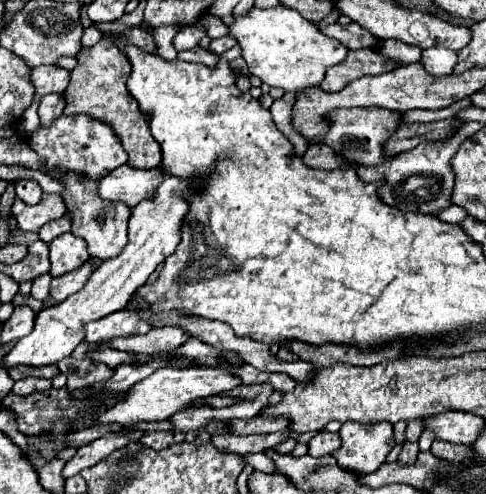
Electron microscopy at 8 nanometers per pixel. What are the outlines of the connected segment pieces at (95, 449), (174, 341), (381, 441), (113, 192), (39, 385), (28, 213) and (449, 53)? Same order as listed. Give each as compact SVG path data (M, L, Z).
M134 430L134 432L126 432L126 434L106 434L82 448L78 448L78 452L74 454L72 460L66 462L64 466L64 478L70 478L70 476L76 476L80 470L84 468L90 468L94 464L98 464L100 460L104 460L110 452L118 450L118 448L124 448L130 440L140 440L144 432L140 430Z
M162 326L152 328L146 334L138 336L126 336L126 338L110 338L104 342L98 342L98 346L108 344L110 348L124 350L130 354L146 354L146 356L158 356L170 350L176 350L180 344L188 340L188 334L178 326Z
M346 422L340 428L340 450L332 452L338 466L356 474L372 474L384 462L394 448L392 424L380 422L364 426L358 422Z
M120 166L98 182L98 192L104 200L118 200L128 206L136 206L142 200L152 200L160 182L162 174L158 168L136 170L132 166Z
M22 378L18 382L14 382L12 392L18 396L28 396L32 392L40 392L40 390L48 390L52 388L50 380L42 380L42 378Z
M44 194L42 200L34 206L28 206L22 200L16 200L12 206L12 214L16 216L20 230L28 232L38 232L46 222L62 218L64 210L66 204L62 202L60 194Z
M426 48L422 52L422 60L420 60L426 70L430 74L436 74L436 76L444 76L444 74L452 74L456 62L458 62L458 54L454 50L448 50L448 48Z

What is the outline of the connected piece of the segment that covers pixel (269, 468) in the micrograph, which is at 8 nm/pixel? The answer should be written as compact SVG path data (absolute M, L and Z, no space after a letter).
M246 454L244 460L246 460L248 464L252 464L254 470L258 470L258 472L264 472L264 474L278 474L274 462L272 462L270 458L266 458L266 454Z

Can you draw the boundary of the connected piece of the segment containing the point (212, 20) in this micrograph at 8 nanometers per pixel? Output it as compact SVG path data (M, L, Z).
M212 15L200 18L193 25L203 27L211 39L228 35L228 26L220 18Z

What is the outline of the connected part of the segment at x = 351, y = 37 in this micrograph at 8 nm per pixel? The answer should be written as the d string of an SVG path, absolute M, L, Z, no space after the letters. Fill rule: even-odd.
M356 22L342 26L342 24L330 24L330 26L318 26L320 32L324 32L328 38L334 38L342 42L348 50L360 50L360 48L374 48L378 44L378 38L372 36L368 30L356 26Z

